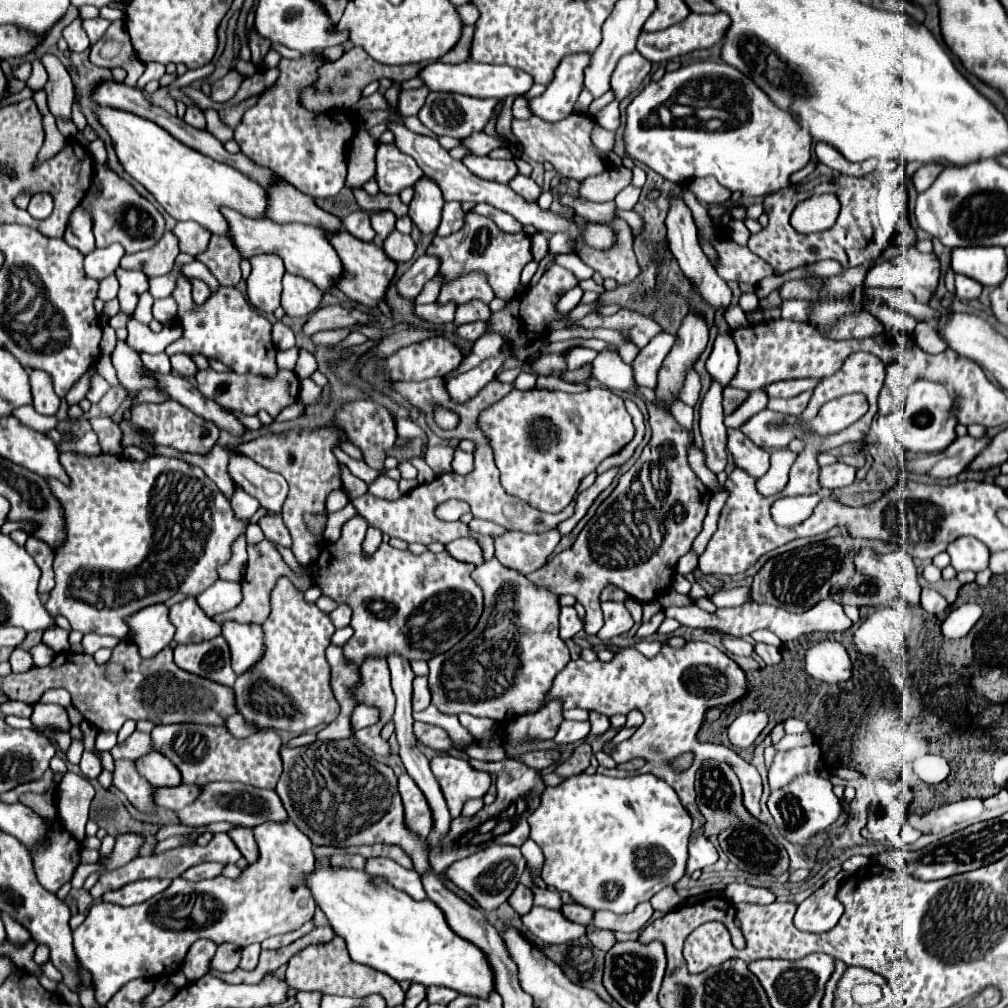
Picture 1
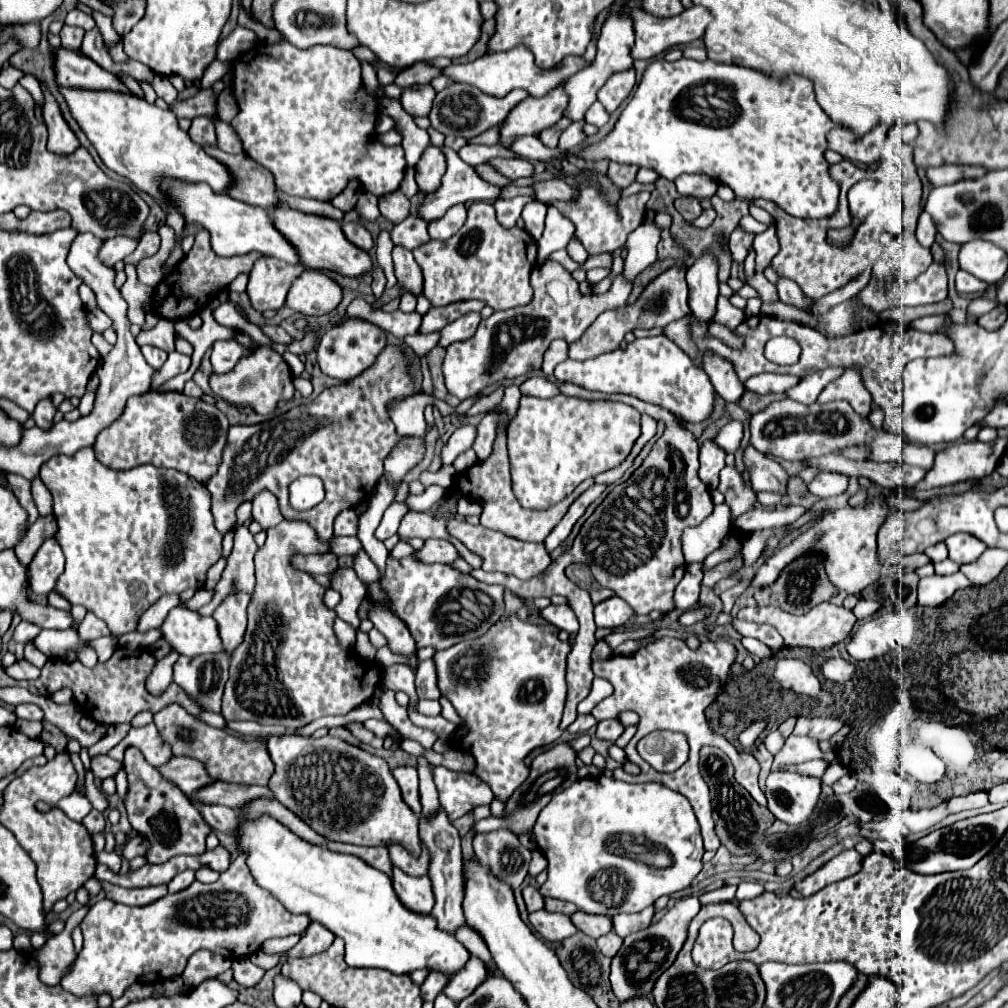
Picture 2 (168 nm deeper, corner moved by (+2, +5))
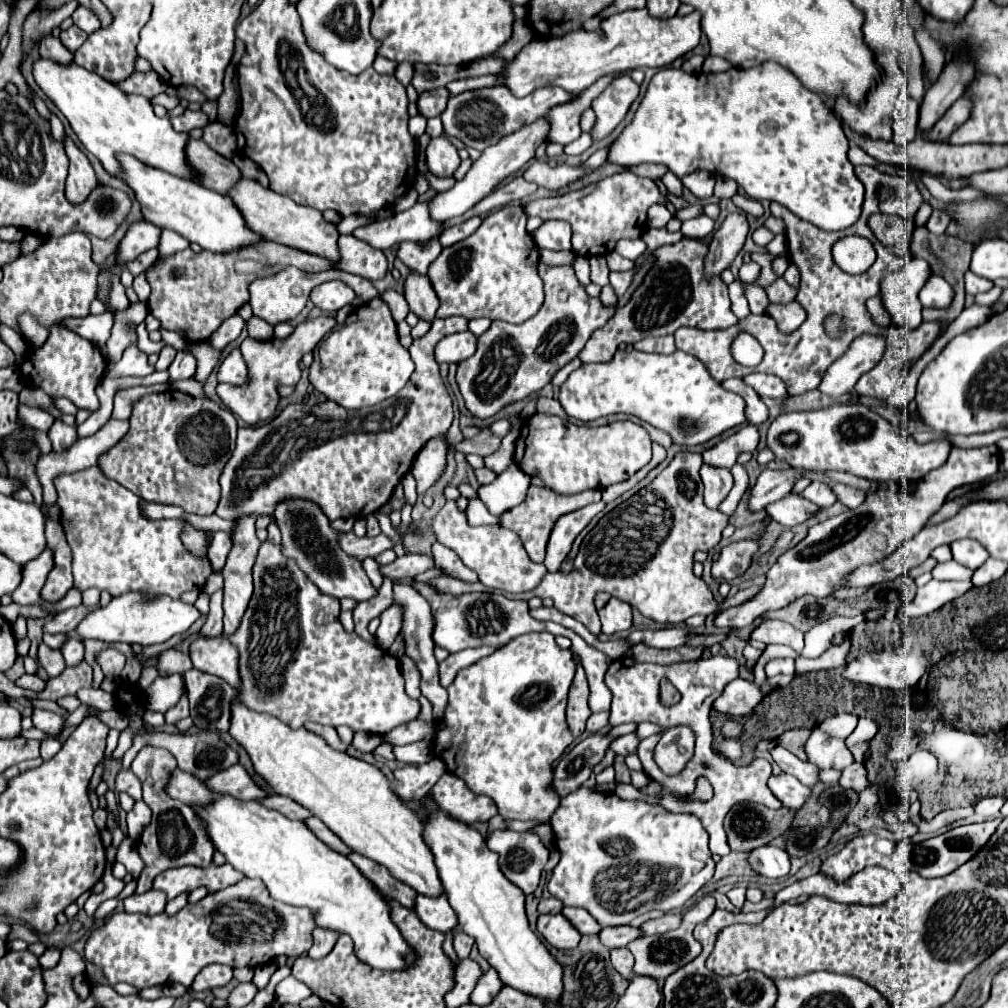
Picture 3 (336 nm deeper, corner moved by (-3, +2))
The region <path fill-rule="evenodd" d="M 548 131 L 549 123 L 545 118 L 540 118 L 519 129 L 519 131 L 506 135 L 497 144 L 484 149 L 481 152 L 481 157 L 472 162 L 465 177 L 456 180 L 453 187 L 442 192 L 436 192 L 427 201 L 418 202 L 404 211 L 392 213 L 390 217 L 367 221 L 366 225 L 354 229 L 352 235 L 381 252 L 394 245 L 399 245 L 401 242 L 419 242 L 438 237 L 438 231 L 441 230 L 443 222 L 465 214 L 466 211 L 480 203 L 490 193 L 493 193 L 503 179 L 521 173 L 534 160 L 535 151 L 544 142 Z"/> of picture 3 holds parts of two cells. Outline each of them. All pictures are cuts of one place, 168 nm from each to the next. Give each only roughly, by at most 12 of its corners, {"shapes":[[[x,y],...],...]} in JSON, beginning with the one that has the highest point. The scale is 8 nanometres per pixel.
{"shapes":[[[545,118],[484,149],[463,179],[427,199],[431,219],[465,214],[534,160]],[[426,201],[352,235],[381,252],[438,237]]]}

